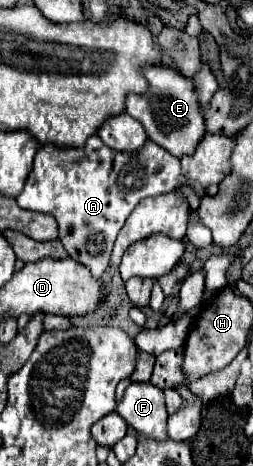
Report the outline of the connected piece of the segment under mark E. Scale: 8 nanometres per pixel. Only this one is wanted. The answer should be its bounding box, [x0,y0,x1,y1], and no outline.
[124,64,206,158]

